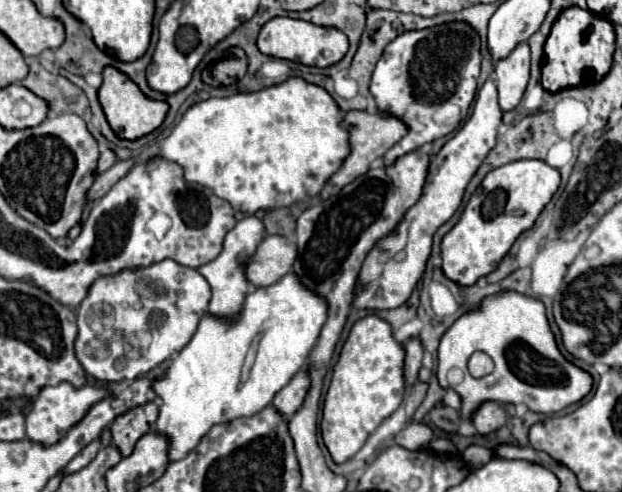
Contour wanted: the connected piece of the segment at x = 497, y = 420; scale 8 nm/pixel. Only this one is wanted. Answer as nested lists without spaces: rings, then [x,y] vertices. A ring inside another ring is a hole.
[[[486,401],[474,411],[470,421],[480,435],[486,435],[486,433],[492,433],[492,431],[500,429],[506,423],[506,411],[500,403]]]

